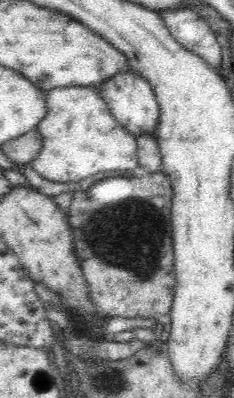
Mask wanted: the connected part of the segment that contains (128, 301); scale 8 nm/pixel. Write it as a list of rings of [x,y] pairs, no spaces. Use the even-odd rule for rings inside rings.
[[[143,166],[132,176],[117,174],[116,177],[104,177],[89,189],[65,191],[52,196],[71,227],[73,248],[87,283],[87,293],[93,301],[93,313],[97,317],[147,318],[162,325],[170,324],[169,310],[175,290],[171,188],[167,175],[151,172]]]

